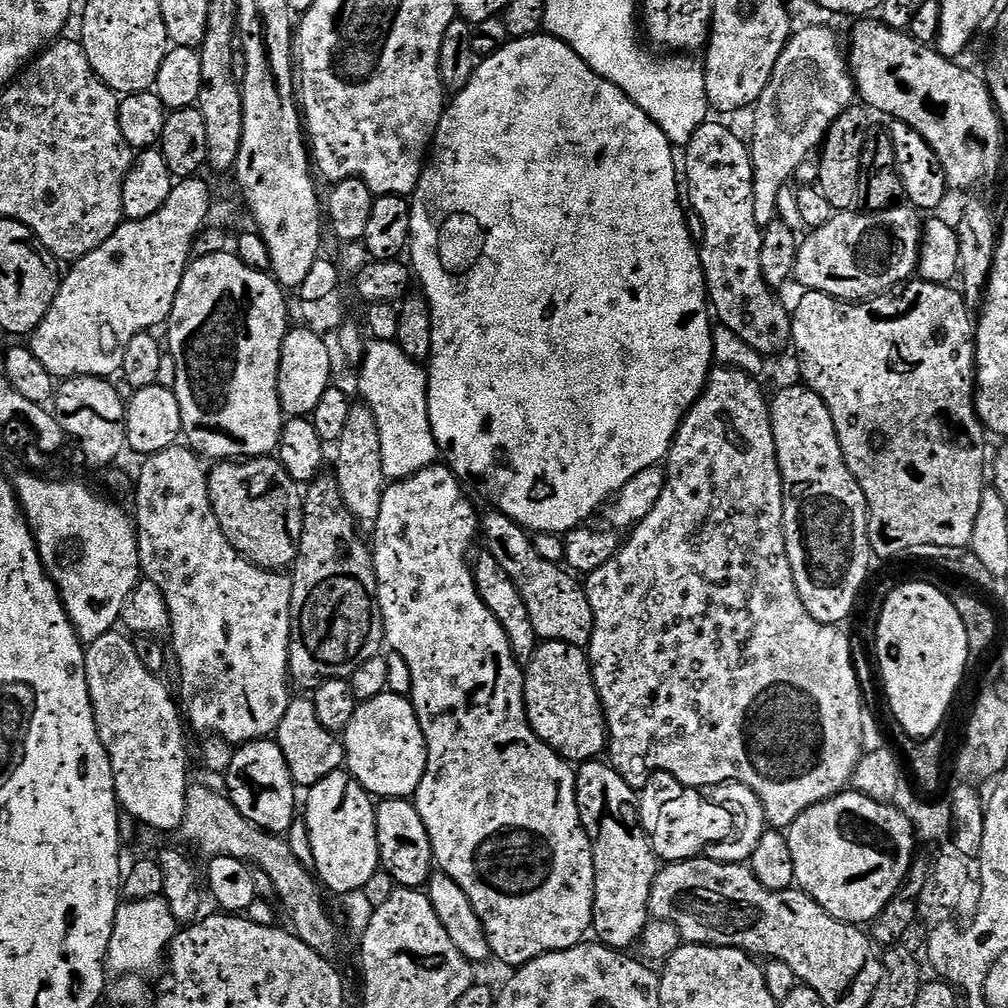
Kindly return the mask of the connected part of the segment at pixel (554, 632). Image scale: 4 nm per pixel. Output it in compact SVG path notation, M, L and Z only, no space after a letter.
M543 555L531 564L528 560L517 560L517 577L514 579L516 588L527 599L529 616L532 619L534 630L541 641L560 640L579 646L587 645L592 639L592 607L588 596L579 583L575 584L564 572L556 572L556 568Z

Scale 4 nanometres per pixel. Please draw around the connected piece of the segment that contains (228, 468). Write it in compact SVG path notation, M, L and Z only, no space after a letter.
M248 458L243 462L220 462L207 473L209 498L212 508L221 524L222 533L239 552L247 563L257 569L286 570L291 569L296 560L298 536L292 533L294 526L301 523L304 515L302 488L292 475L285 470L284 465L276 458Z

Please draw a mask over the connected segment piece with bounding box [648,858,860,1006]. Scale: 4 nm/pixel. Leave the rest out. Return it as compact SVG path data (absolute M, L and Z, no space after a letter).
M695 858L693 860L665 863L659 869L653 882L649 898L649 913L653 921L675 930L685 941L699 943L706 935L720 938L727 947L737 948L753 957L781 960L790 966L801 985L813 988L816 993L828 1001L829 1005L841 1003L838 992L842 990L844 972L852 976L860 964L856 964L856 940L848 932L848 924L835 920L827 910L805 892L789 890L771 892L758 882L747 863L724 863L713 858Z

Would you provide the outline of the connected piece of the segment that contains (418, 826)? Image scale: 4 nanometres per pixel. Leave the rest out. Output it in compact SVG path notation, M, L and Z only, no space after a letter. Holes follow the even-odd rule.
M383 799L376 807L376 837L383 871L390 872L399 887L421 889L434 870L432 840L413 801ZM381 804L381 805L380 805Z

